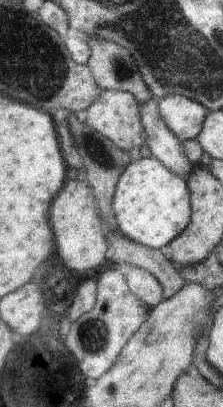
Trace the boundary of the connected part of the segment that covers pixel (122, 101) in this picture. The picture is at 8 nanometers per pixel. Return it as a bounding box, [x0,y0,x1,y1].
[84,90,146,149]

